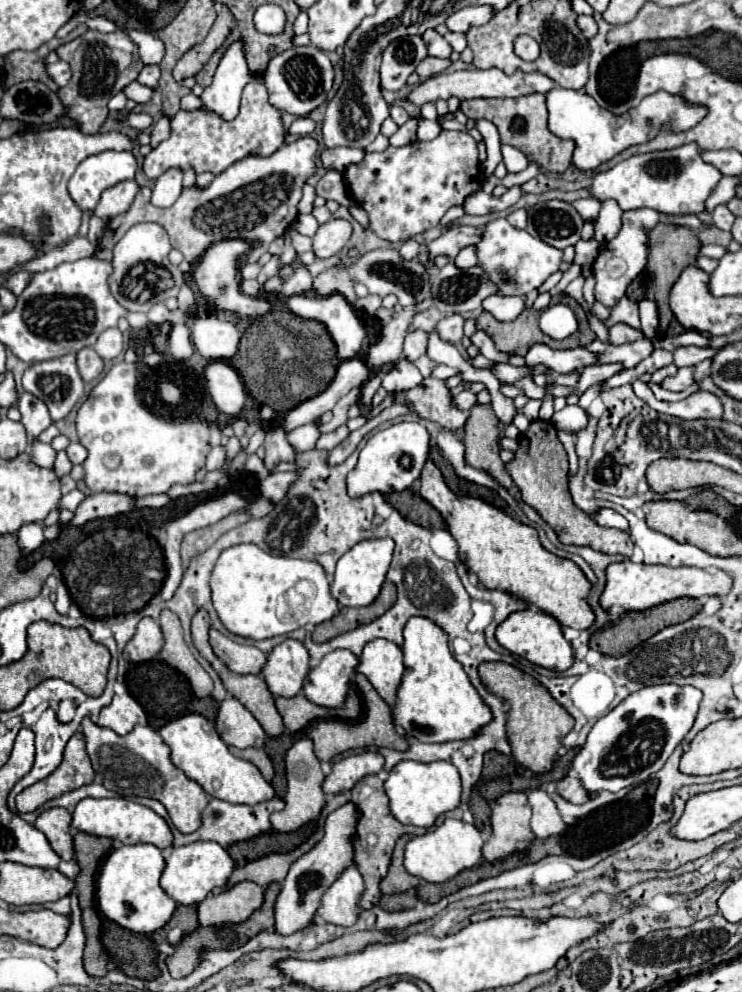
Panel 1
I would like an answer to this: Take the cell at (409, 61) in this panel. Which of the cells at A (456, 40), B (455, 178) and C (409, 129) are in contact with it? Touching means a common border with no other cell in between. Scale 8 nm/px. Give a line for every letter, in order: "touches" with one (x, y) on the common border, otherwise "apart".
A: apart
B: apart
C: apart

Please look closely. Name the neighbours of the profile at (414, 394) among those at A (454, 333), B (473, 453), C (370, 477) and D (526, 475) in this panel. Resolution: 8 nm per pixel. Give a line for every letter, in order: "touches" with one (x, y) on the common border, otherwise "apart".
A: apart
B: touches (466, 421)
C: touches (419, 419)
D: apart

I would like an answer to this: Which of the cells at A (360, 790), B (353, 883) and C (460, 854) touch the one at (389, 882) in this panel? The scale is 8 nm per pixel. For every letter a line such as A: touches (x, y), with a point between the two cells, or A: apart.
A: touches (390, 860)
B: apart
C: touches (405, 866)

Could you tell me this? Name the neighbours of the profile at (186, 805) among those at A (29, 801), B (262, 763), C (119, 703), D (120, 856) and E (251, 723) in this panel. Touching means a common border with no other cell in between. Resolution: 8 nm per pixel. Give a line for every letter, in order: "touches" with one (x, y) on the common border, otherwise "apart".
A: touches (87, 753)
B: apart
C: touches (118, 733)
D: apart
E: apart

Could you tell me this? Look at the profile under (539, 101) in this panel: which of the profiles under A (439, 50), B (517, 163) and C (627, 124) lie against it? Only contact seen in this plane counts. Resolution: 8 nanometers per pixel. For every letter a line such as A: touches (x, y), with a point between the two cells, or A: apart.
A: apart
B: touches (517, 149)
C: touches (555, 134)

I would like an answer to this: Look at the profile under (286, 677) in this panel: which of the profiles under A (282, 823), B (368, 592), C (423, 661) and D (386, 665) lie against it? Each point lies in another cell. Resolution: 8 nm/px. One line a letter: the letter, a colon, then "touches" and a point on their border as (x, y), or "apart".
A: apart
B: apart
C: apart
D: apart

